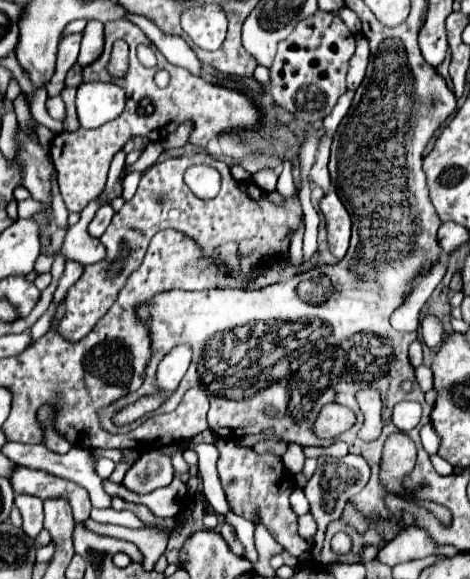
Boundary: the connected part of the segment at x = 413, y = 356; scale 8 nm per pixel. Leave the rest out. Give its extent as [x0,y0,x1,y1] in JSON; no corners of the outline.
[408,340,422,368]

